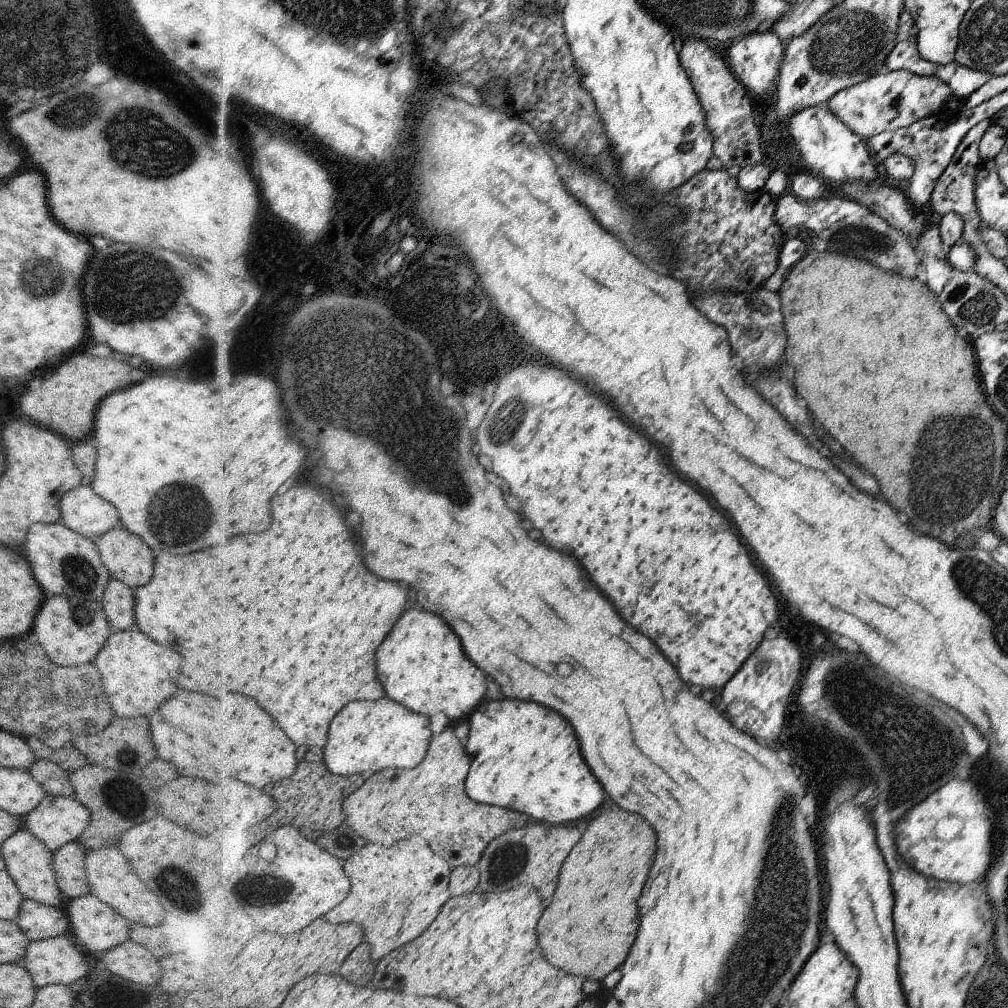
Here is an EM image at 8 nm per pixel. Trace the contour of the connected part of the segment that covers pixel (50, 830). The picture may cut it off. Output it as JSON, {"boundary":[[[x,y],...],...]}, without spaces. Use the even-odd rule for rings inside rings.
{"boundary":[[[46,795],[23,820],[32,836],[55,853],[64,844],[77,840],[90,824],[91,813],[73,796]]]}

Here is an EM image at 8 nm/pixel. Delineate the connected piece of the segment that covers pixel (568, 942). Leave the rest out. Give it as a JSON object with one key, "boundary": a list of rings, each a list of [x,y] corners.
{"boundary":[[[606,810],[596,816],[559,872],[556,892],[537,924],[538,944],[550,964],[600,982],[628,956],[640,918],[636,900],[656,854],[656,832],[640,814]]]}

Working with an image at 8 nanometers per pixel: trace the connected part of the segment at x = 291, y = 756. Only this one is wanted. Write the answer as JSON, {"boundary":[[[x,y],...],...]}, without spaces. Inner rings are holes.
{"boundary":[[[176,692],[149,716],[149,722],[157,756],[172,762],[182,776],[198,776],[207,781],[238,778],[254,787],[267,790],[276,782],[294,776],[299,769],[299,746],[270,712],[264,710],[254,698],[244,694],[206,696],[198,692]]]}

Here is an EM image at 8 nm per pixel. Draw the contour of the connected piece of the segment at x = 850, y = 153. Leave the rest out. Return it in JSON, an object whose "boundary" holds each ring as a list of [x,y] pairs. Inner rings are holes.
{"boundary":[[[824,105],[806,107],[785,123],[786,134],[792,136],[795,148],[802,154],[805,168],[823,182],[834,184],[870,184],[880,176],[876,172],[866,144],[830,108]]]}

